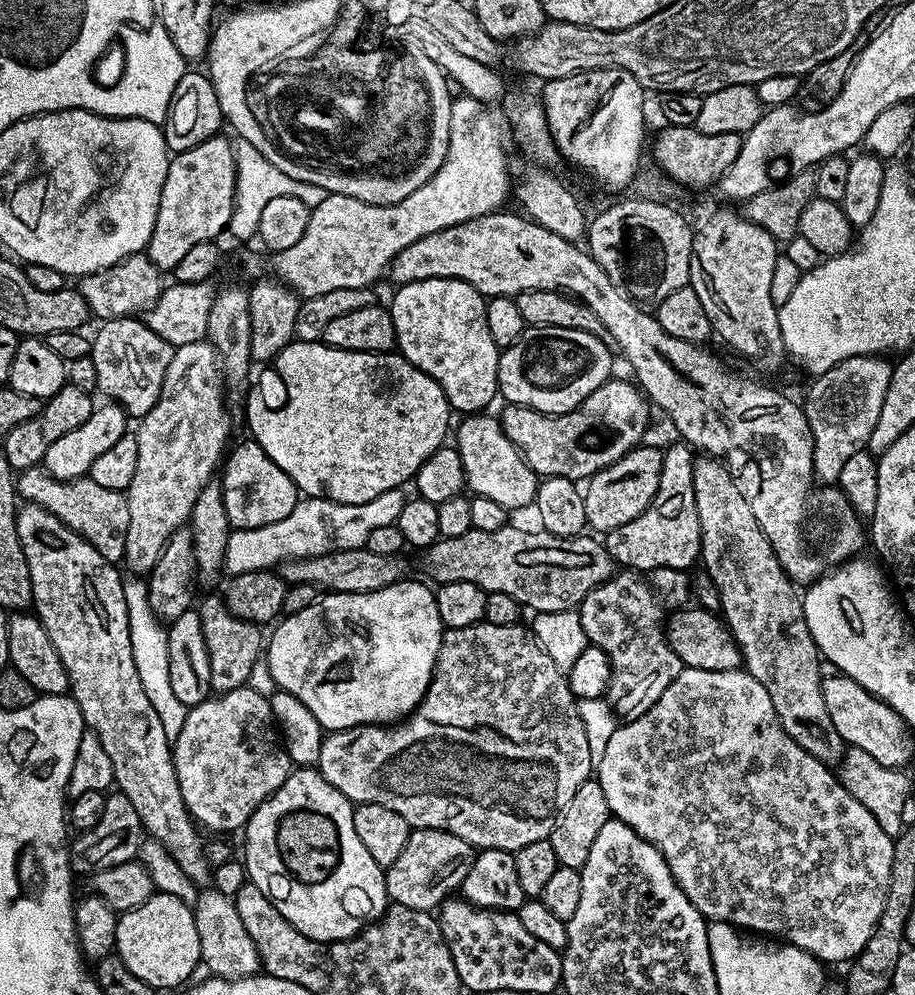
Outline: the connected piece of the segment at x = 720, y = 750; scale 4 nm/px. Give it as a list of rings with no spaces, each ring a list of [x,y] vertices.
[[[681,670],[678,678],[670,682],[662,698],[658,698],[658,702],[654,702],[650,710],[634,720],[621,723],[613,730],[598,769],[598,779],[606,794],[609,813],[633,828],[643,840],[660,851],[662,858],[670,866],[677,886],[709,921],[721,920],[752,934],[779,938],[806,950],[828,966],[847,965],[855,961],[866,942],[870,942],[870,934],[874,934],[874,926],[878,922],[878,914],[882,914],[882,906],[886,902],[890,886],[890,862],[894,862],[893,837],[888,836],[886,830],[878,826],[878,822],[874,822],[874,814],[870,814],[870,810],[866,810],[866,806],[862,806],[858,798],[854,798],[840,785],[837,773],[829,765],[806,754],[806,750],[802,750],[802,746],[798,746],[798,742],[794,742],[794,738],[786,734],[774,710],[774,702],[770,702],[770,694],[766,694],[766,686],[762,686],[762,682],[755,680],[747,670]]]

